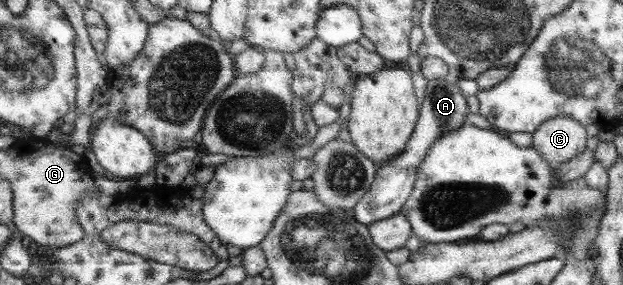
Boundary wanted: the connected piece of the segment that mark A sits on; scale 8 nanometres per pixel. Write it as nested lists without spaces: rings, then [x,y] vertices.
[[[450,78],[428,82],[421,110],[422,115],[413,131],[412,138],[409,139],[408,146],[405,147],[402,154],[379,166],[377,177],[369,193],[354,208],[355,218],[360,223],[369,226],[371,223],[381,222],[393,215],[400,214],[405,203],[413,194],[418,179],[418,170],[421,169],[422,163],[428,157],[437,139],[440,139],[447,131],[454,131],[462,127],[470,113],[466,95],[459,83],[452,82]]]

